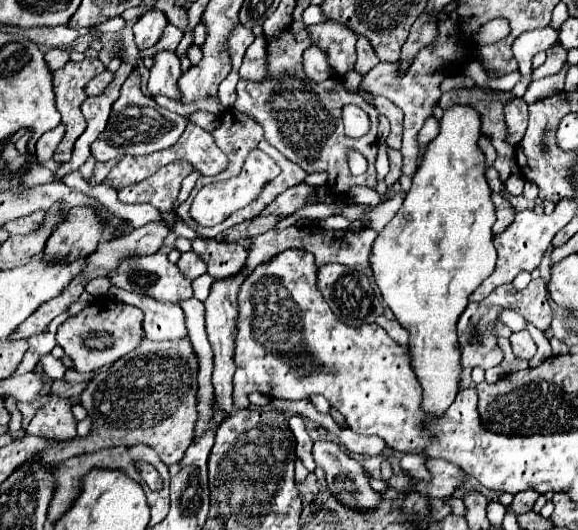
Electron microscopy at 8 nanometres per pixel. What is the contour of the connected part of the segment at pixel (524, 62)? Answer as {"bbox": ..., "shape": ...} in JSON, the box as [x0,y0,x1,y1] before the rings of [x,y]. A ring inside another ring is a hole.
{"bbox":[511,27,557,97],"shape":[[[543,27],[543,29],[533,29],[533,31],[523,33],[513,43],[513,53],[519,63],[519,73],[521,73],[521,81],[511,91],[515,97],[523,97],[529,87],[529,79],[533,73],[533,67],[531,67],[533,55],[539,51],[547,51],[555,43],[555,39],[557,39],[555,31],[551,27]]]}

